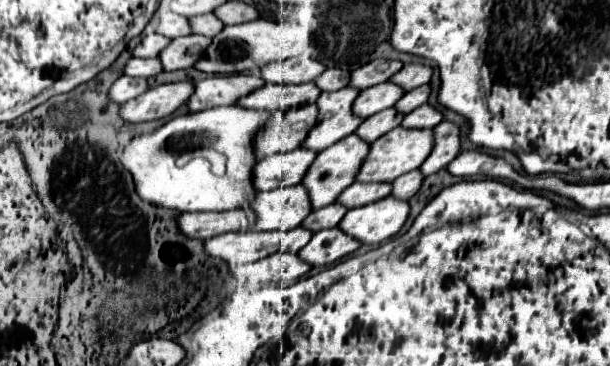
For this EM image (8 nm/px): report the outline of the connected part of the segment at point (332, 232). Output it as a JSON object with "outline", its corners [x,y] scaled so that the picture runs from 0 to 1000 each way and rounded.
{"outline":[[[549,620],[549,626],[533,626],[516,637],[513,653],[487,697],[513,730],[533,730],[585,686],[592,669],[595,669],[592,658],[579,653],[575,642]]]}

